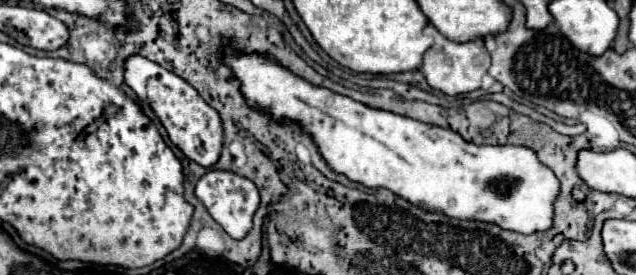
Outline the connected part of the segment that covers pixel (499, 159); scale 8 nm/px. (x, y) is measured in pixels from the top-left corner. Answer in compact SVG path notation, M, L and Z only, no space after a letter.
M225 54L223 62L233 68L235 78L241 82L241 92L247 98L247 104L271 108L275 116L291 116L291 120L311 132L327 164L353 182L361 182L369 188L387 188L411 204L431 212L443 212L459 220L493 222L505 230L515 230L521 234L533 234L553 226L555 200L561 192L561 184L553 170L545 166L537 158L535 150L527 146L469 144L457 132L445 130L441 126L431 126L407 116L375 110L327 88L317 88L261 54Z

